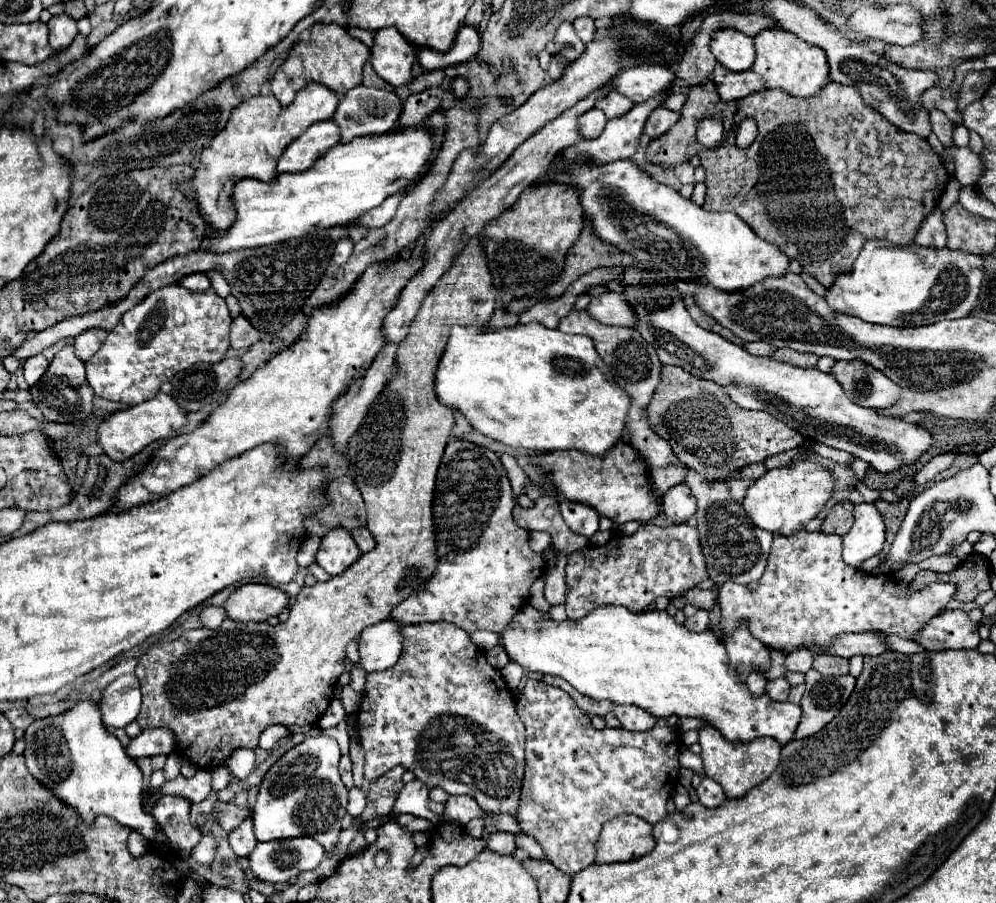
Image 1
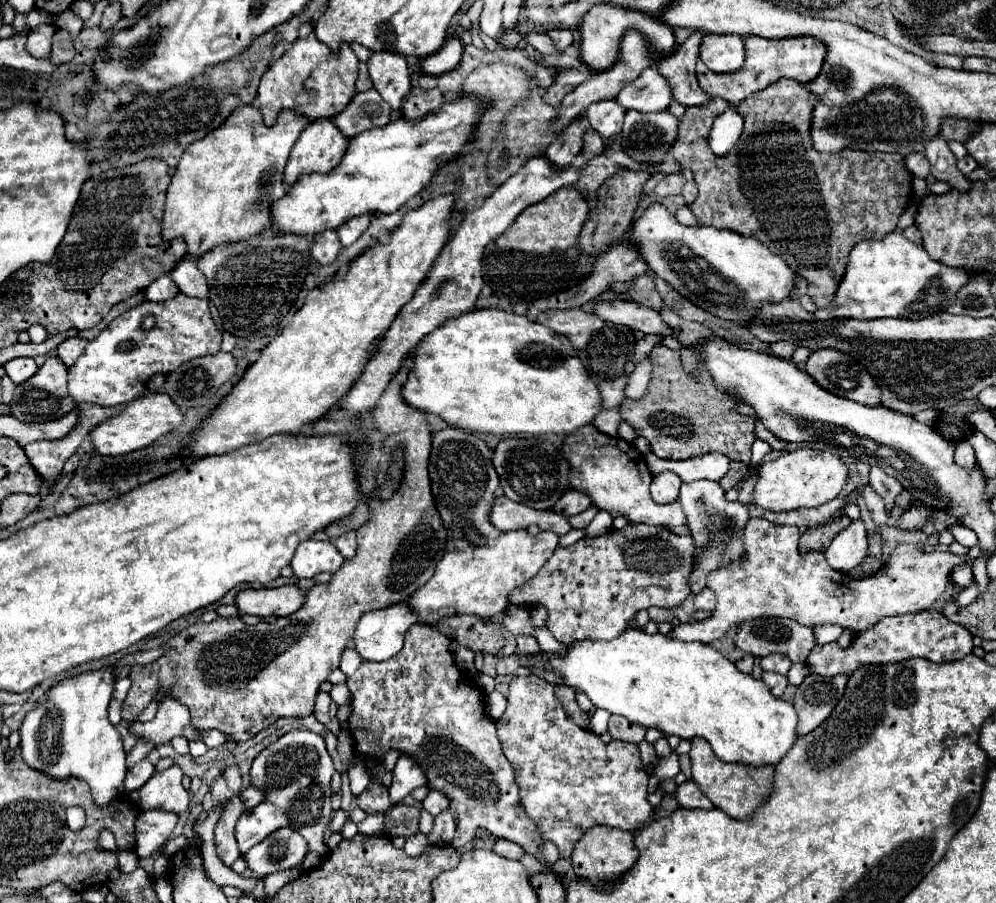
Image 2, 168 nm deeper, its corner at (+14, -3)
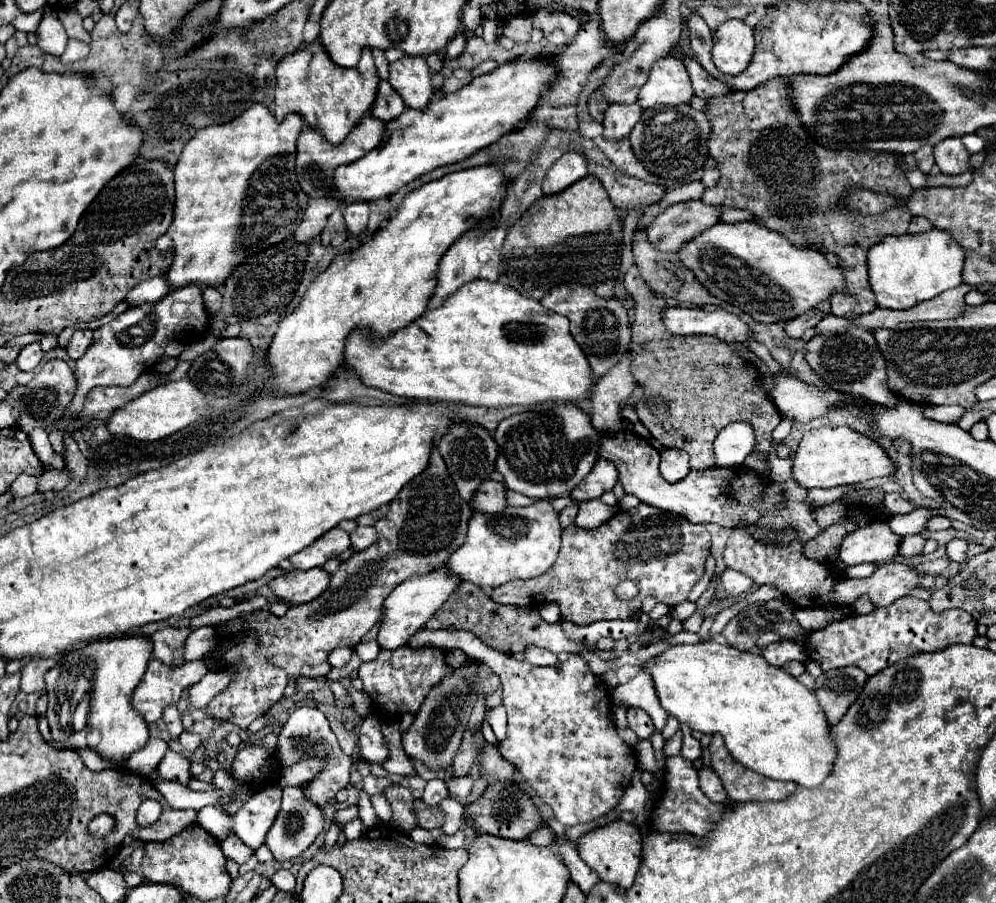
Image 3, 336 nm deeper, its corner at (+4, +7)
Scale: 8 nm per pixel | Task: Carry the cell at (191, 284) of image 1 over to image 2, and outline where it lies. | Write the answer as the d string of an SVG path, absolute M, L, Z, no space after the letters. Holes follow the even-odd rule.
M164 274L164 276L160 276L152 286L148 286L148 288L144 290L144 300L164 302L164 300L174 298L178 292L180 292L180 290L178 290L178 286L174 284L174 280L172 280L168 274Z

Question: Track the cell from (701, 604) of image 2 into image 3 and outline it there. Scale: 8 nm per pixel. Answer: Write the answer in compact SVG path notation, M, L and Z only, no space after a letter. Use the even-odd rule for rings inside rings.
M724 570L720 576L720 582L722 582L722 588L726 590L726 594L734 596L734 598L752 588L750 578L746 578L746 574L738 574L734 570Z

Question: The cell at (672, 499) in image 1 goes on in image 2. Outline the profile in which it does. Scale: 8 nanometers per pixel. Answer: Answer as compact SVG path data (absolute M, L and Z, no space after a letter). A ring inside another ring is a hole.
M660 472L652 478L650 484L650 492L652 498L658 504L670 504L678 498L678 490L680 490L680 478L676 476L676 472Z

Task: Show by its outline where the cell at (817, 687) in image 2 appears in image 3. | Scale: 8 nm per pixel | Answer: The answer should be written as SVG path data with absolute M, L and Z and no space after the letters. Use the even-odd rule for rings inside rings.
M856 666L828 670L816 678L814 694L826 714L828 724L840 722L842 714L858 698L862 686L866 684L866 678L868 674Z

